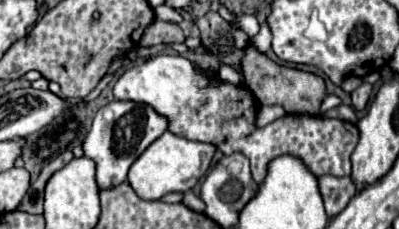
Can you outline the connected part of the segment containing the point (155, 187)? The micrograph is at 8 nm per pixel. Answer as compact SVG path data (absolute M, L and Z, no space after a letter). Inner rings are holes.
M166 130L148 150L144 150L128 170L128 184L142 200L158 200L168 192L186 192L196 186L196 182L206 174L210 162L216 154L216 146L208 142L188 140Z

